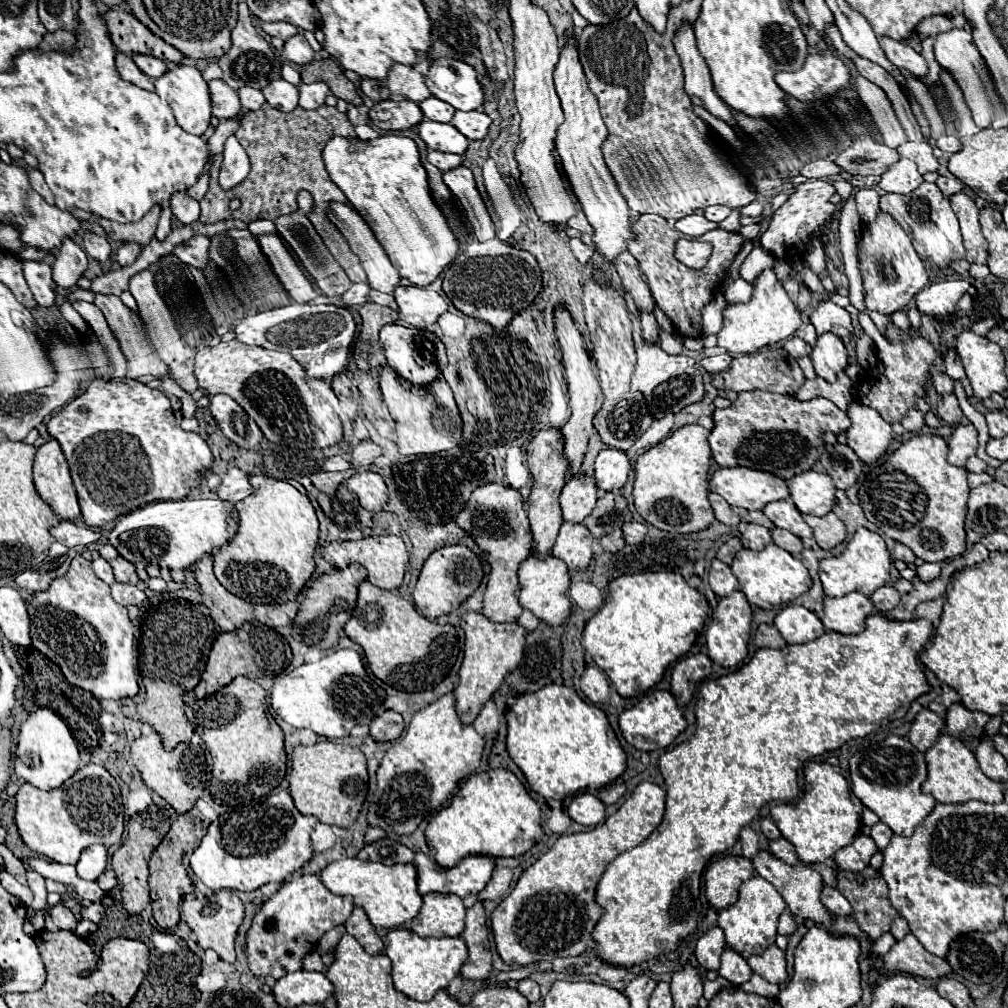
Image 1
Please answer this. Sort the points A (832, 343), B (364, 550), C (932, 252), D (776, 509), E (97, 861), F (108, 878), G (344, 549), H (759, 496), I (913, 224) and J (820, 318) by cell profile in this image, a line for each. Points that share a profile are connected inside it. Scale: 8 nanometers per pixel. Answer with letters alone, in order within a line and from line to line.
A
B G
C I
D
E
F
H
J

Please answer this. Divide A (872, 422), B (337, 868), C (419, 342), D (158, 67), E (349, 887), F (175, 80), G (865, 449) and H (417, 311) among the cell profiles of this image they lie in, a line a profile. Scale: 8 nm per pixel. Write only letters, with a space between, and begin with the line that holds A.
A G
B E
C
D
F
H

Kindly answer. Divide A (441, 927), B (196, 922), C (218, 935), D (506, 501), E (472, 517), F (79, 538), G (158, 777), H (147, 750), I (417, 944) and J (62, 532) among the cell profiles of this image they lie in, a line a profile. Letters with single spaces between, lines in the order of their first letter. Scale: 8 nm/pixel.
A
B C
D E
F J
G H
I

